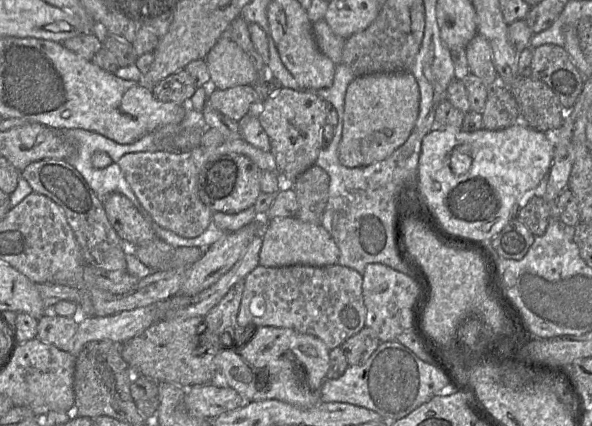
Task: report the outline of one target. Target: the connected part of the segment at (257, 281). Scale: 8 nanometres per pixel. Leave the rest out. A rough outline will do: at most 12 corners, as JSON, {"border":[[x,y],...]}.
{"border":[[257,266],[239,327],[340,347],[365,327],[362,274]]}

